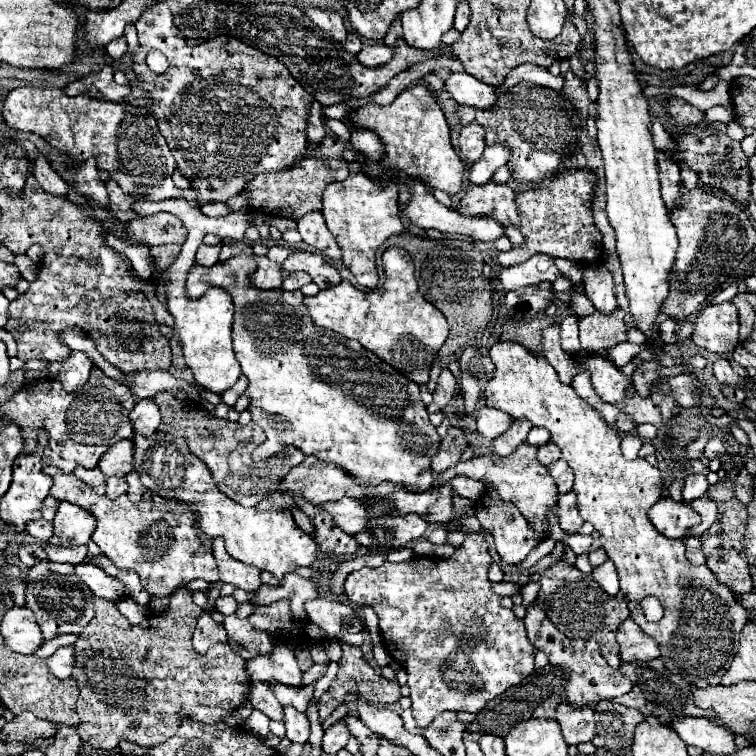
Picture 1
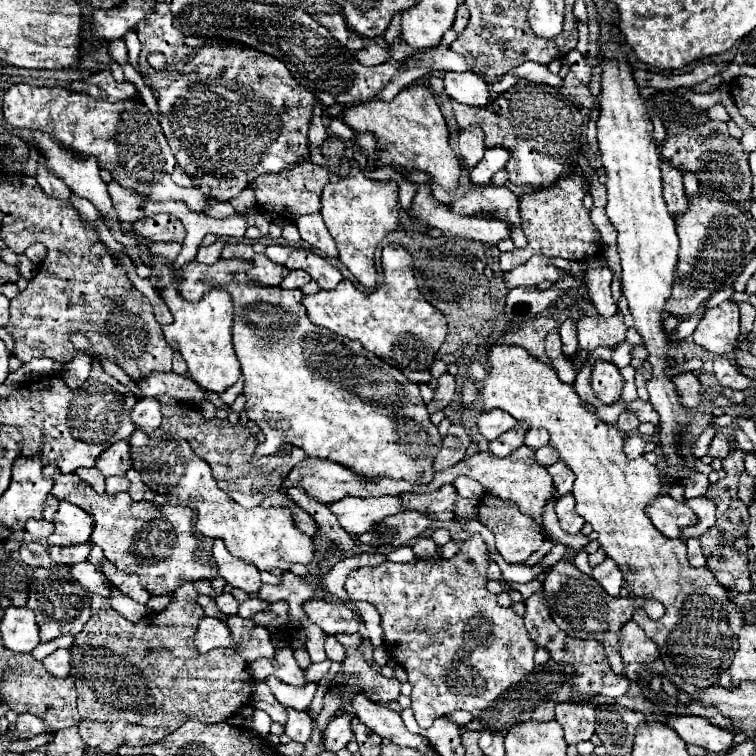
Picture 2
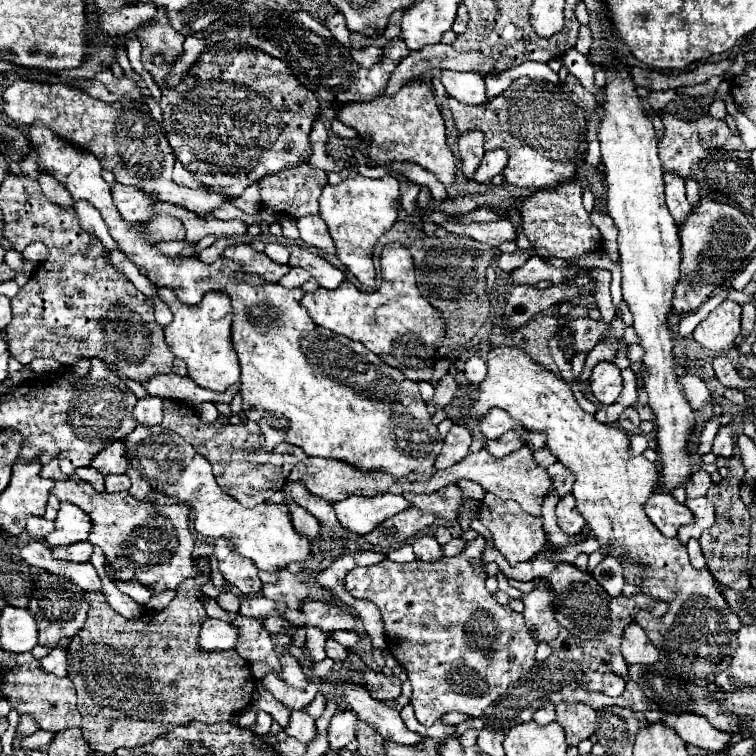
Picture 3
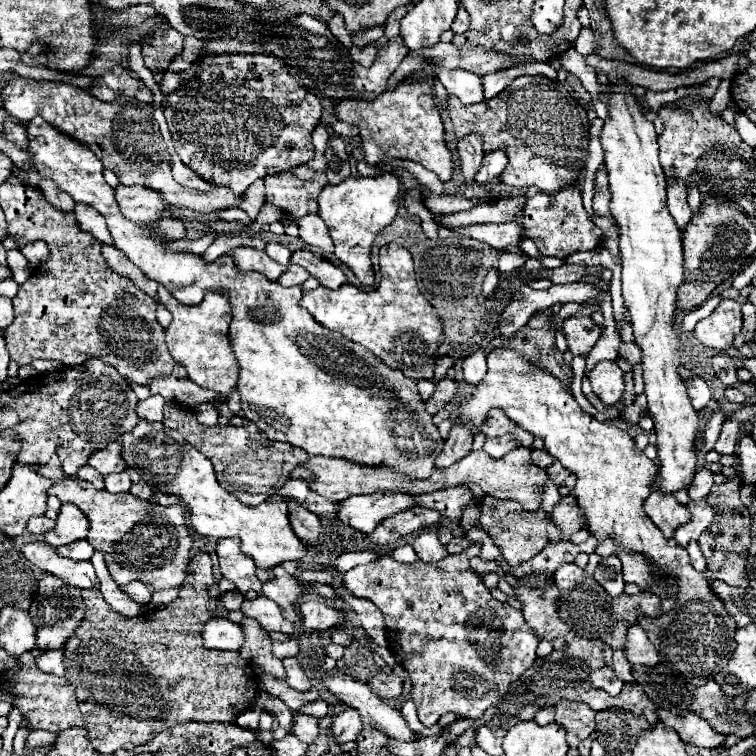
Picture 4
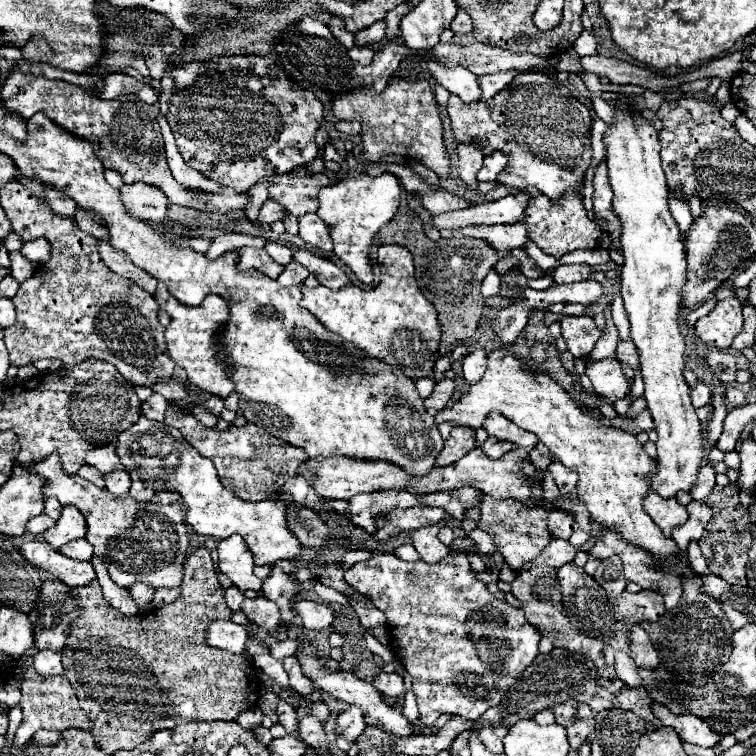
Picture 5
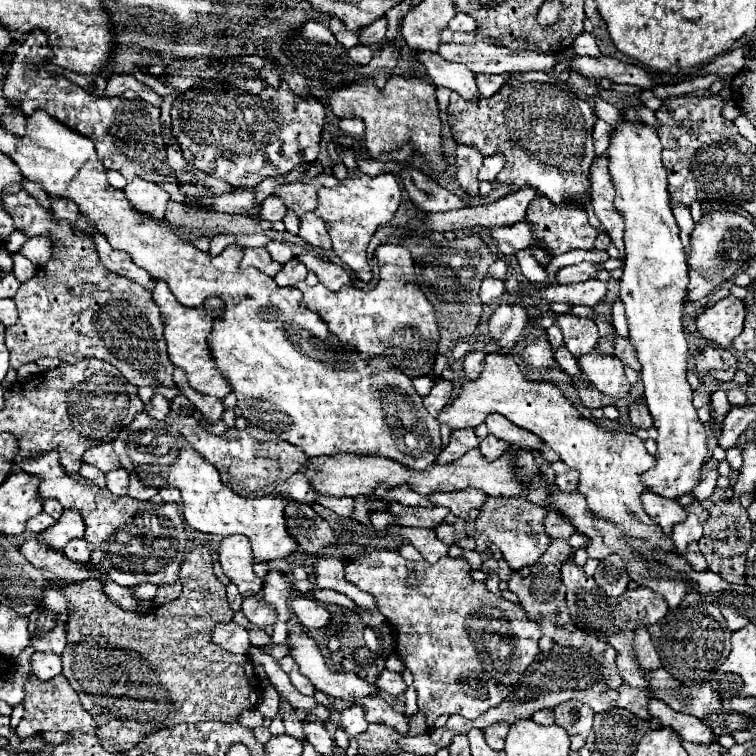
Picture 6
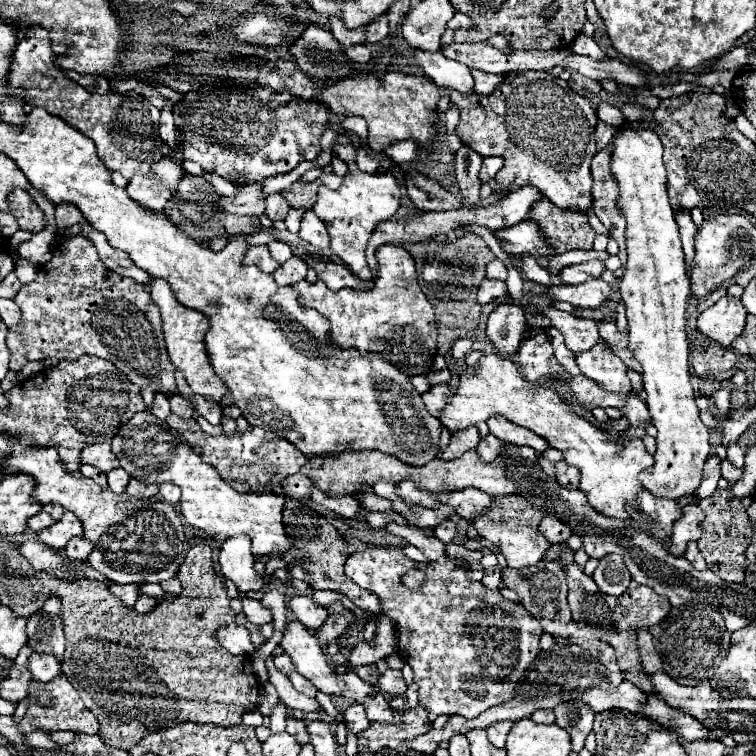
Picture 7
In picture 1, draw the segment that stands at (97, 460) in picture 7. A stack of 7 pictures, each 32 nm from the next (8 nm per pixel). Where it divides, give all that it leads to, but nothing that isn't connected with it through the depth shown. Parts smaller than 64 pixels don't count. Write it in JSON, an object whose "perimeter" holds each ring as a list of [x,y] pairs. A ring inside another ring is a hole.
{"perimeter":[[[120,440],[116,442],[100,460],[98,468],[106,476],[126,476],[128,472],[134,472],[134,442],[132,440]]]}

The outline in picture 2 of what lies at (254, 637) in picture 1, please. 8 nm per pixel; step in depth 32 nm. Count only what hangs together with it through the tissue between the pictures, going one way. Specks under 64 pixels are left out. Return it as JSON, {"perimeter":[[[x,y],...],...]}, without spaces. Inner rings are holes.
{"perimeter":[[[228,616],[228,626],[232,628],[232,648],[246,660],[254,662],[256,658],[274,658],[274,644],[270,632],[264,628],[254,626],[250,618]]]}

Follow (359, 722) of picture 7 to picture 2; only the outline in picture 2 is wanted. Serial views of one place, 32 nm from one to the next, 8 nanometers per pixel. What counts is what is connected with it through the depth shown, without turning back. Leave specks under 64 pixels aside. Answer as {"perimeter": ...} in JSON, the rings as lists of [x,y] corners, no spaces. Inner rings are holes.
{"perimeter":[[[344,714],[344,716],[340,716],[340,718],[334,718],[334,720],[326,726],[326,730],[324,730],[324,748],[326,748],[328,752],[338,752],[338,750],[346,748],[346,744],[354,738],[354,734],[352,734],[352,730],[350,730],[350,720],[352,720],[352,718],[354,718],[354,716]]]}

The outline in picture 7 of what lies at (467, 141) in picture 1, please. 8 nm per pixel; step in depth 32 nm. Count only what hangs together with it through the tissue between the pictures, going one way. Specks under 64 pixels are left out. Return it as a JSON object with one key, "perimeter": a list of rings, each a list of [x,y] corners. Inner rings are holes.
{"perimeter":[[[464,146],[460,150],[456,150],[454,154],[454,166],[456,166],[456,180],[458,180],[458,186],[462,190],[462,196],[464,200],[474,206],[480,196],[480,178],[478,178],[478,170],[482,166],[482,156],[478,152],[474,152],[472,148]]]}

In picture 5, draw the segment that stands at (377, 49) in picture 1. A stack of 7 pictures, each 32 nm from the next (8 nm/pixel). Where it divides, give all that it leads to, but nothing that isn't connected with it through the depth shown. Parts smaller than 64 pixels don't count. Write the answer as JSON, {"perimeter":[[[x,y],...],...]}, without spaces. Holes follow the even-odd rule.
{"perimeter":[[[354,46],[354,48],[348,50],[348,54],[354,62],[360,62],[362,66],[368,66],[374,58],[374,48],[372,46]]]}

